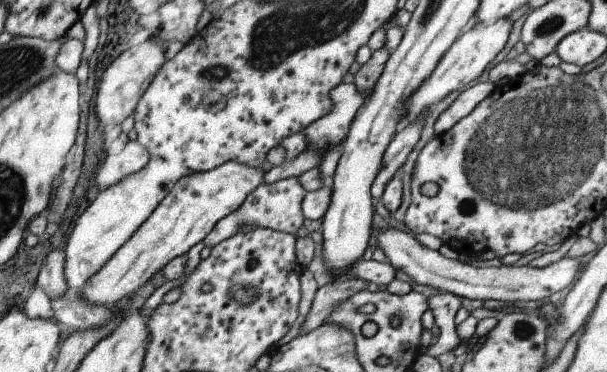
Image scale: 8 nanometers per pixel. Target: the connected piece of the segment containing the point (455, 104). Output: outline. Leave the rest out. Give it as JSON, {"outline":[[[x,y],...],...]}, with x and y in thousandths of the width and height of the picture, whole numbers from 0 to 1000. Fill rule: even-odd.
{"outline":[[[804,218],[764,234],[751,266],[717,317],[713,333],[717,363],[738,352],[753,325],[768,315],[794,266],[807,255],[812,239],[814,226]]]}

